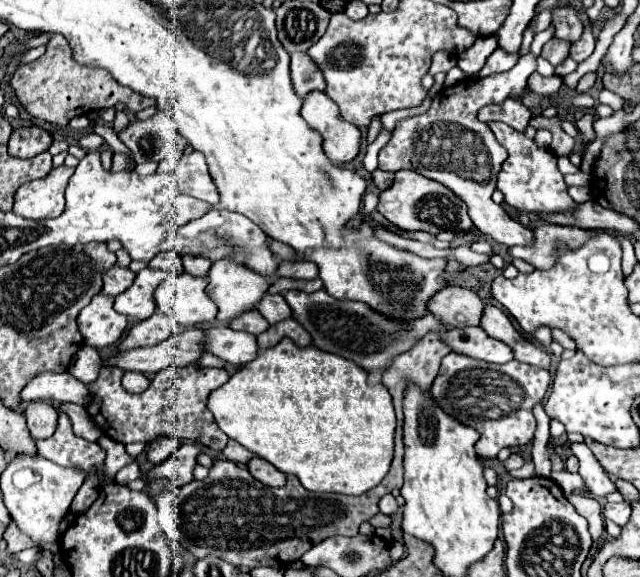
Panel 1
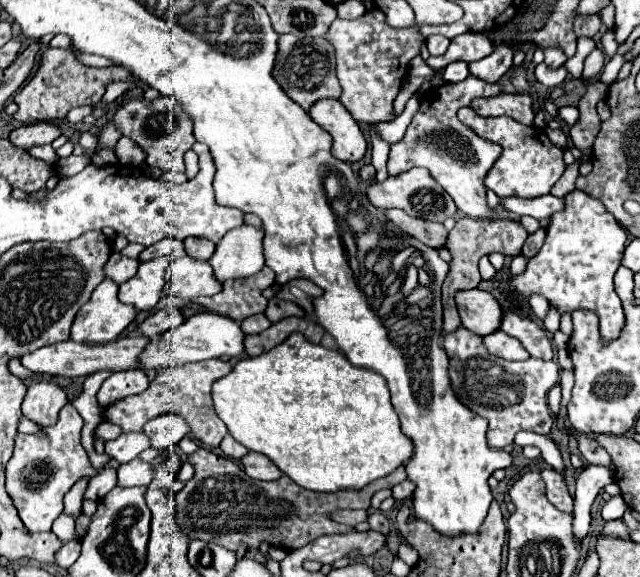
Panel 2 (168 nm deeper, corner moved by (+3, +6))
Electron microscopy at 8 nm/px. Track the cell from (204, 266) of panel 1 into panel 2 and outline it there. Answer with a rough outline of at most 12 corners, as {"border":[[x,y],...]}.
{"border":[[186,238],[186,254],[196,260],[210,260],[214,242]]}

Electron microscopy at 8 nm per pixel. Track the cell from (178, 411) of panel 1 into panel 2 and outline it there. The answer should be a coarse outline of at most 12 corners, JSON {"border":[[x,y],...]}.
{"border":[[204,360],[162,368],[148,390],[106,408],[124,432],[166,412],[194,438],[218,446],[224,422],[212,384],[232,366]]}

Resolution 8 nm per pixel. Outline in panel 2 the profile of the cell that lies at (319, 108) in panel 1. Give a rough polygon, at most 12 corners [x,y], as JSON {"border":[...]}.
{"border":[[318,100],[312,120],[332,138],[332,156],[358,162],[366,140],[338,100]]}

